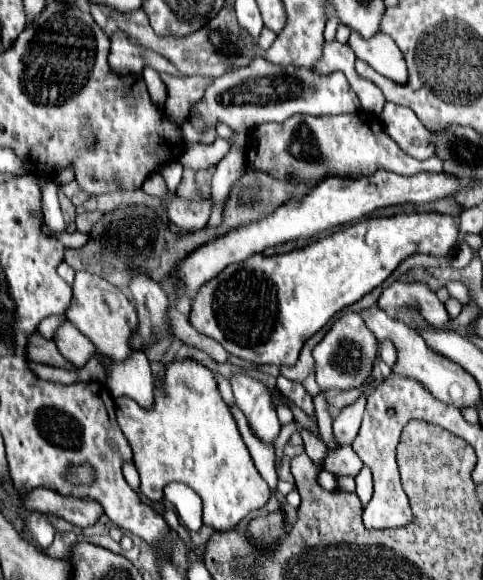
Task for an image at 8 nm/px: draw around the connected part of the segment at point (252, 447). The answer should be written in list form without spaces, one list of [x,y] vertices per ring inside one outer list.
[[[232,407],[232,415],[234,415],[234,419],[238,423],[238,429],[242,433],[242,439],[244,439],[244,443],[246,443],[246,447],[248,447],[252,459],[254,459],[256,469],[260,471],[260,475],[264,477],[264,481],[270,485],[272,495],[278,499],[278,505],[280,505],[278,509],[284,509],[286,497],[280,491],[276,491],[278,475],[274,471],[274,447],[272,445],[260,445],[260,441],[256,441],[256,435],[252,435],[252,431],[248,429],[248,421],[244,421],[244,417],[238,411],[238,407]]]

